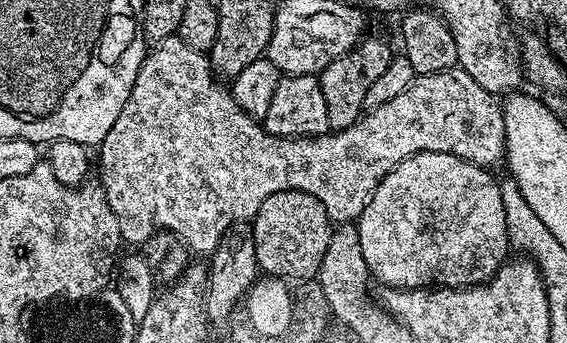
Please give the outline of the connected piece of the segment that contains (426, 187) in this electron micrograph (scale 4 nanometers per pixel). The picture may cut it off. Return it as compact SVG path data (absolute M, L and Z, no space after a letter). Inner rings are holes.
M421 152L410 156L404 162L400 162L384 177L380 186L372 194L368 206L364 206L361 216L356 221L356 227L360 234L360 250L364 254L364 262L368 266L371 277L375 281L386 284L387 289L400 288L409 290L412 288L471 288L474 284L484 284L498 273L498 269L506 263L511 255L512 247L508 226L505 224L504 203L501 197L501 183L489 176L487 169L480 164L473 164L459 156L444 154L443 152Z

